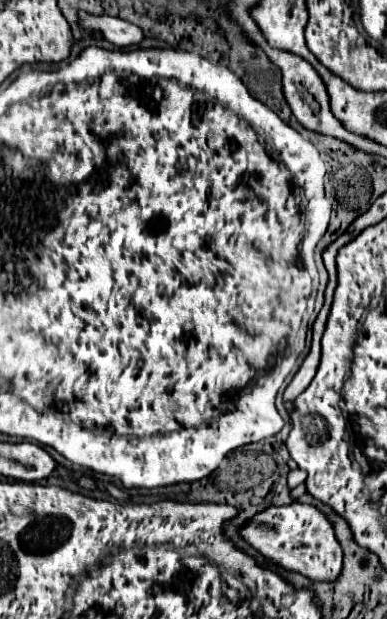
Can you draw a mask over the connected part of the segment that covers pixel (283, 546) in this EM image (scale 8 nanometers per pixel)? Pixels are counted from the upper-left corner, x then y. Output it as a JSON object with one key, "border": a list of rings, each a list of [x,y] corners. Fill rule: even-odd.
{"border":[[[291,503],[285,507],[269,507],[263,513],[257,513],[247,527],[241,529],[241,535],[251,543],[263,557],[289,569],[299,571],[315,581],[329,581],[341,573],[341,545],[335,537],[333,525],[327,517],[313,505]]]}

